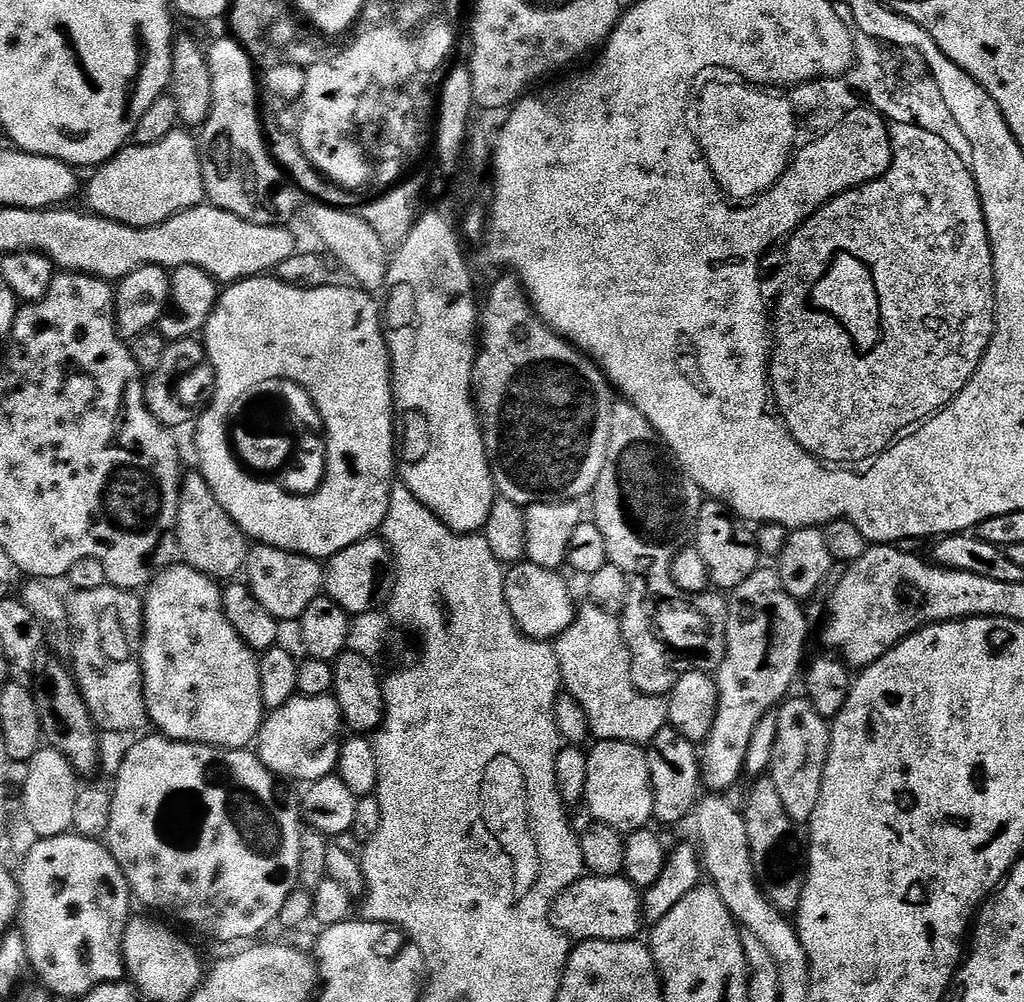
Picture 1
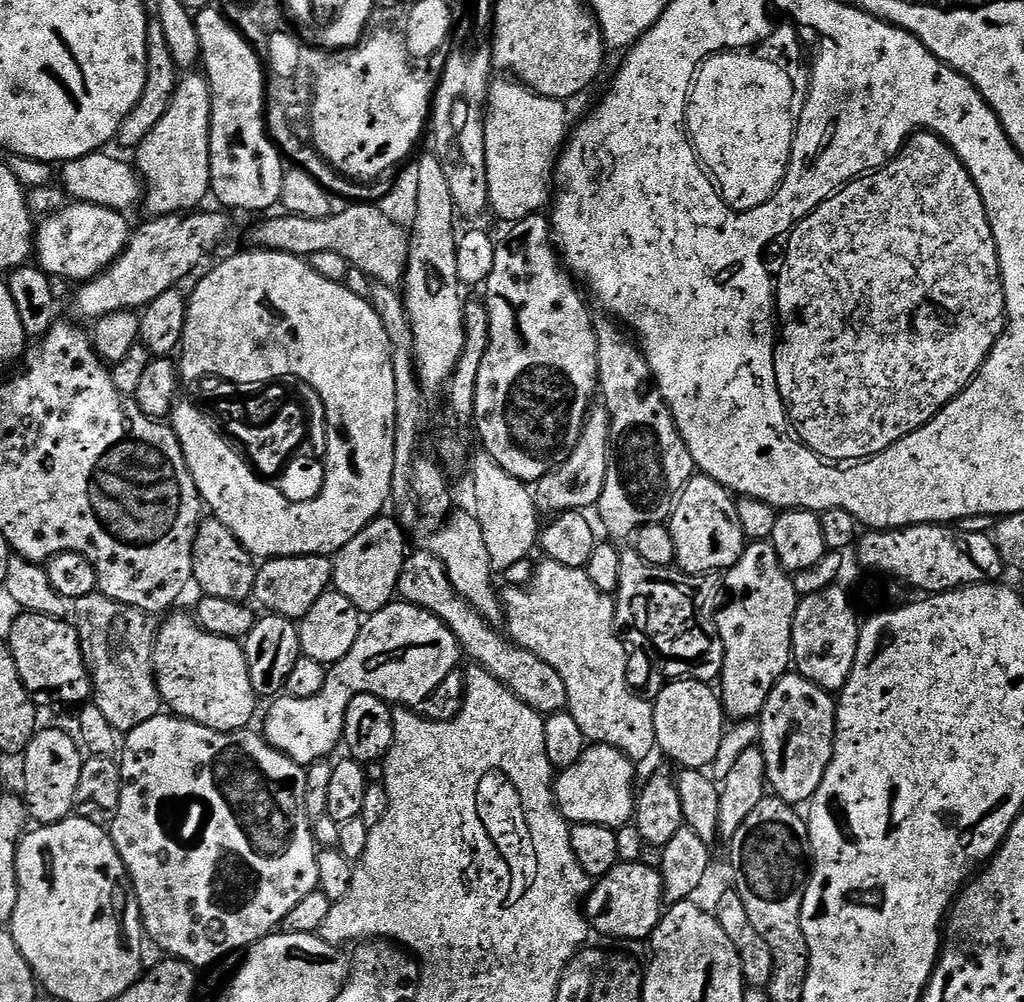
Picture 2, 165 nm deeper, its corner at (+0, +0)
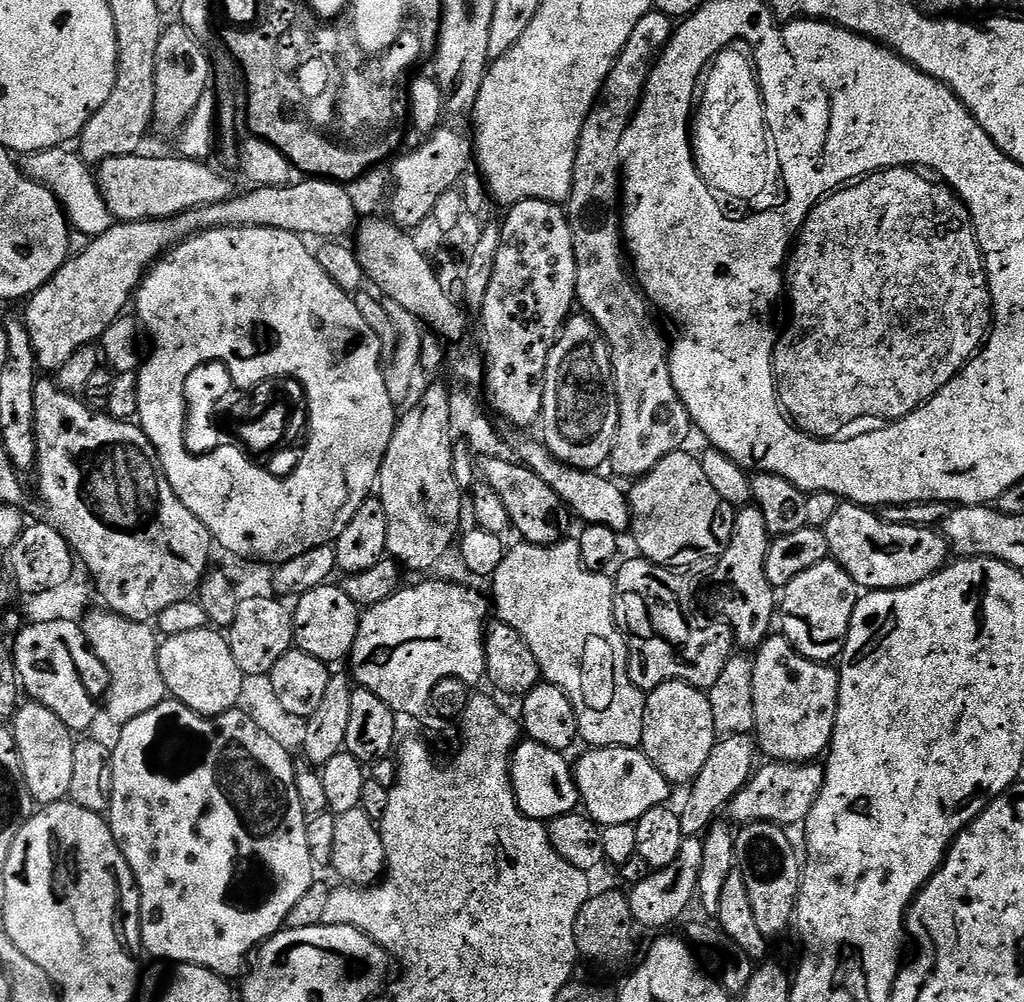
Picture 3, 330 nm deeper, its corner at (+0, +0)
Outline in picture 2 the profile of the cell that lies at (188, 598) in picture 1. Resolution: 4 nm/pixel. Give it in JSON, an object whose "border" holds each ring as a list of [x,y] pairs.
{"border":[[[189,613],[171,616],[164,625],[159,625],[156,644],[152,647],[156,685],[167,711],[219,732],[248,728],[258,697],[254,686],[250,686],[243,643],[202,630]]]}

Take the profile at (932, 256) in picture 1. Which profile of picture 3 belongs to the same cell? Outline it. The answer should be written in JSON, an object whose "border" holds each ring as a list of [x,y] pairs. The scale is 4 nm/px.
{"border":[[[874,172],[821,200],[798,233],[798,243],[790,260],[790,292],[791,288],[797,314],[808,319],[808,333],[798,337],[785,352],[784,349],[777,351],[780,402],[802,431],[822,440],[843,437],[847,433],[844,431],[859,420],[895,422],[909,416],[955,380],[985,347],[980,336],[984,336],[984,328],[988,328],[988,288],[984,288],[984,272],[980,272],[980,256],[976,256],[976,243],[972,241],[972,228],[968,228],[966,208],[960,208],[948,192],[940,192],[940,188],[924,184],[924,180],[916,180],[912,172]]]}

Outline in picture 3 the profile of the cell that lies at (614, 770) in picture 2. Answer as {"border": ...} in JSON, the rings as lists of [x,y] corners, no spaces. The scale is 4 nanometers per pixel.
{"border":[[[525,739],[512,753],[512,784],[520,809],[532,820],[551,822],[581,807],[579,786],[573,761],[562,752],[555,752],[538,742]]]}

